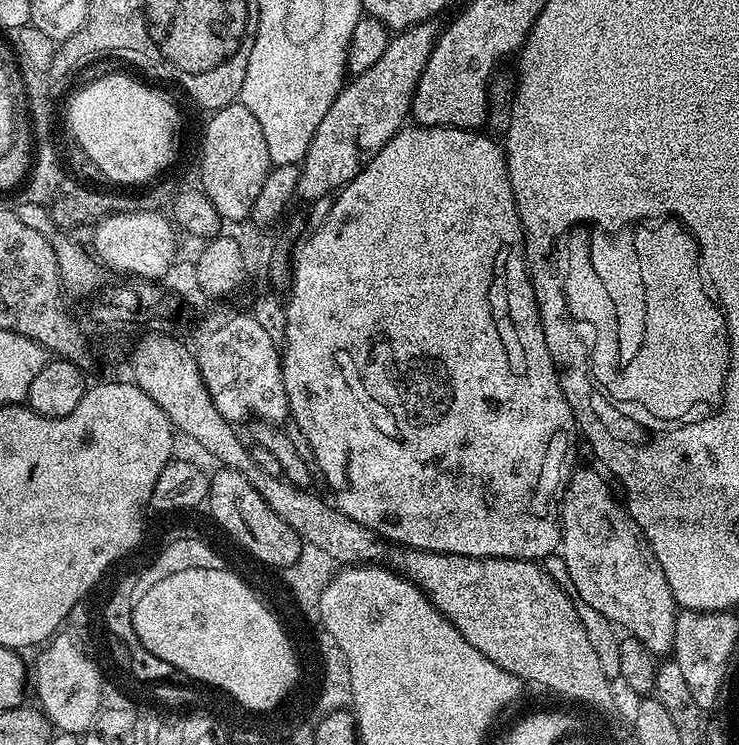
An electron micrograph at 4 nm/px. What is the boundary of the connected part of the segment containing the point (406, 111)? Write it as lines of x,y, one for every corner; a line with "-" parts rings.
425,22
397,31
389,39
382,58
378,58
370,70
361,76
352,76
345,83
330,110
326,110
322,122
318,122
314,138
310,138
296,186
299,199
311,202
339,192
372,161
374,154
378,154
386,142
394,138
396,132
405,127
412,110
418,78
432,53
432,26

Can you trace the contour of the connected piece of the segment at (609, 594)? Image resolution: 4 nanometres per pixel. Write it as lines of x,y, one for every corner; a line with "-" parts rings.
580,468
573,476
571,473
567,477
566,487
562,492
564,504
559,505
560,546
558,549
559,555
564,555
564,568
568,571
569,580
567,583
570,588
572,583
571,591
579,600
586,602
586,606
594,606
598,614
609,616
617,629
623,630
627,635
635,636
653,654
671,653
678,605
670,590
670,582
666,582
666,574
662,566
658,566
658,558
654,558
654,550
648,544
642,530
634,522
634,518
618,496
616,501
616,496
612,493
613,485
609,484
592,468

